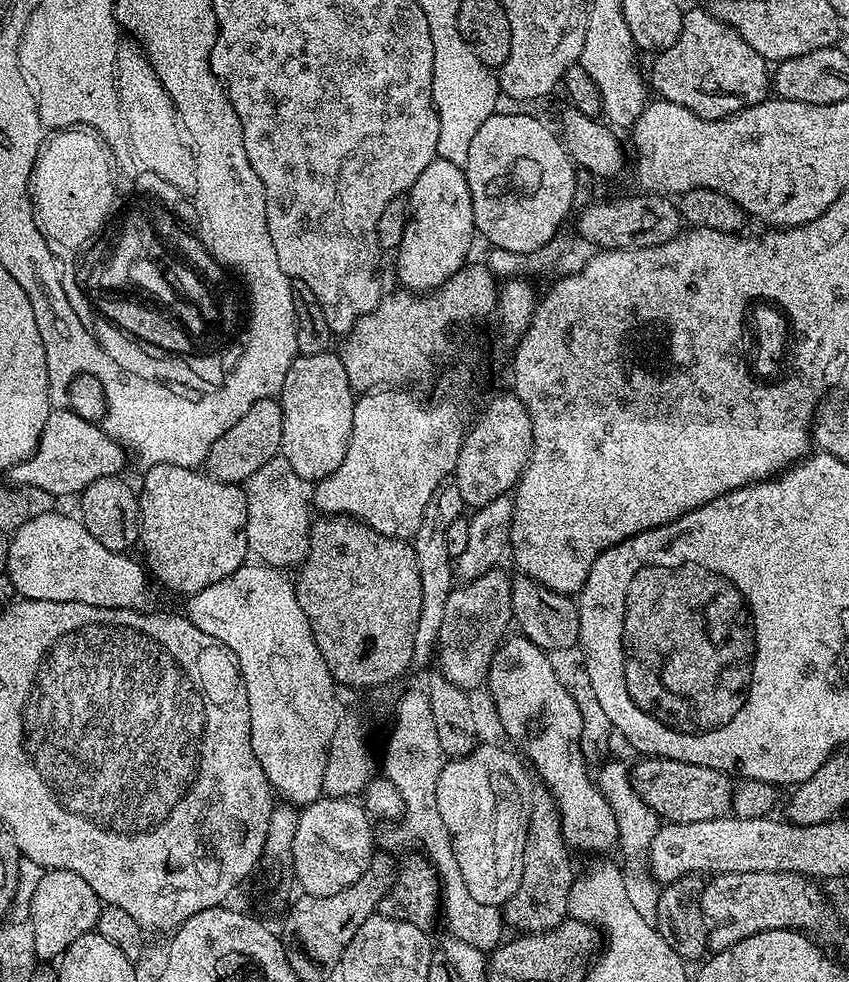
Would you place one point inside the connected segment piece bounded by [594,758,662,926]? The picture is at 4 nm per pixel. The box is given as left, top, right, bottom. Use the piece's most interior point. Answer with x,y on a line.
637,823

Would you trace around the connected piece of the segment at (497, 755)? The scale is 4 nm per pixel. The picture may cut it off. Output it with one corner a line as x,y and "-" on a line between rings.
480,742
470,754
449,759
438,776
437,810
452,839
463,881
471,897
487,906
503,906
522,882
528,810
515,778
508,773
522,765
521,757
512,752

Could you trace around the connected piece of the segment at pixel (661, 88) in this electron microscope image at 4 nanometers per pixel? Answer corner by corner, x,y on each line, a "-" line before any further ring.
700,8
687,9
682,18
682,30
678,34
678,42
674,42
674,46
670,46
664,52
659,53
655,57
656,60
652,64
652,76
650,72
650,84
656,87
655,95
661,100
669,100
678,106
686,106
686,110
690,110
694,114
698,114
703,120
722,120
726,116
733,116
734,113
742,111
743,108
753,108
754,105
762,103
769,99
770,96
770,64
769,61
763,60
755,50
753,50
737,32
728,24
722,23
718,18
712,16
711,11

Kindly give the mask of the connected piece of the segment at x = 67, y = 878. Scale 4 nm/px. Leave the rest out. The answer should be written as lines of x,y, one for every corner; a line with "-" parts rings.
70,870
45,871
42,882
38,882
38,890
34,890
26,917
33,930
35,959
52,962
63,956
70,942
95,929
101,907
98,894
94,894
94,890
80,875
70,874

